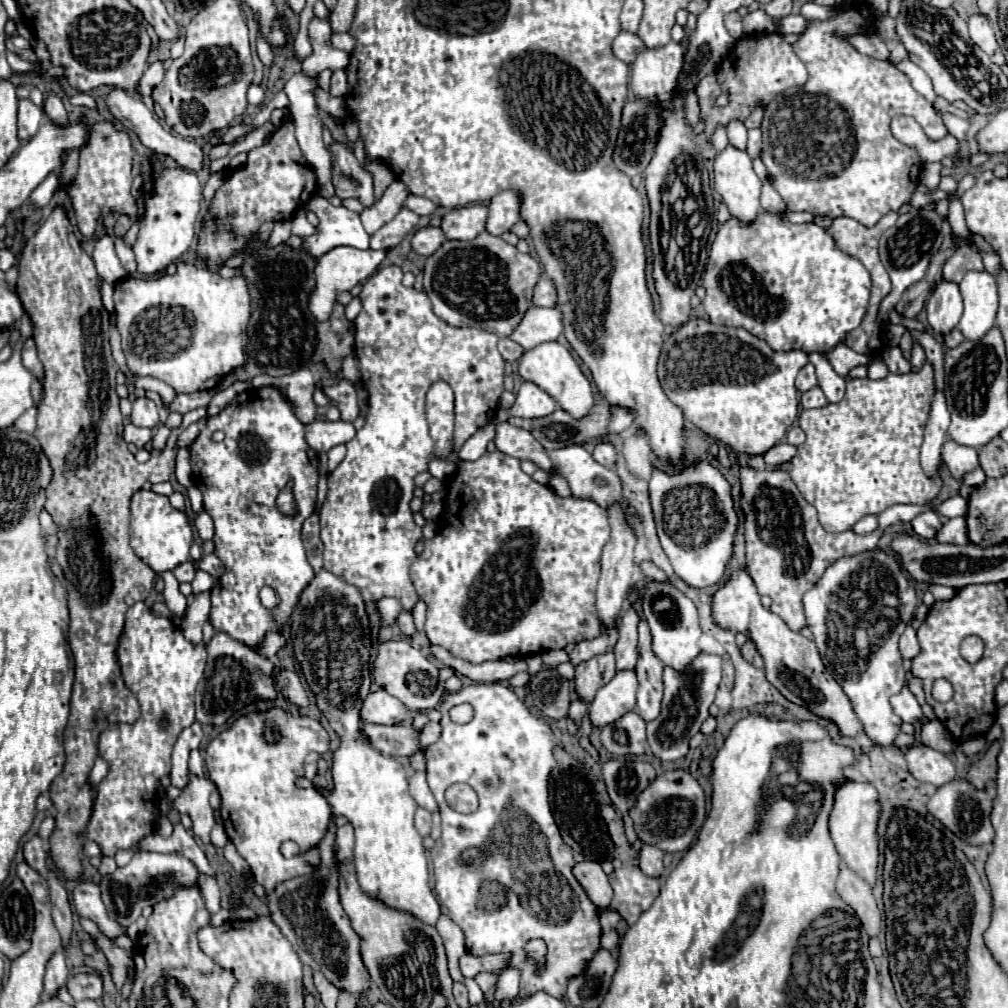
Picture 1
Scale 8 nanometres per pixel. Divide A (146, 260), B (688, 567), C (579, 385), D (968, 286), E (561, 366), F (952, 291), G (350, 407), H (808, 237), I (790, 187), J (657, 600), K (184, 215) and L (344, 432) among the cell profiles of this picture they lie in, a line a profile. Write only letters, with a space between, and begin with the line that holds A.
A K
B
C E
D
F
G
H
I
J
L

